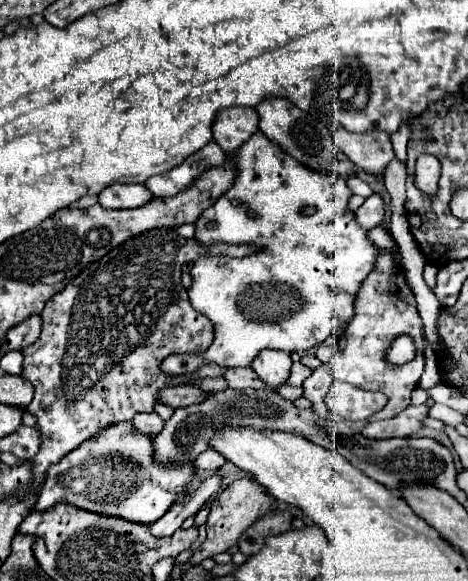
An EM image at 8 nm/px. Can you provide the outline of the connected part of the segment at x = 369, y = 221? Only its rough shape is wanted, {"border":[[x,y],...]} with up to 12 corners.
{"border":[[377,194],[355,210],[365,230],[379,226],[385,204]]}

